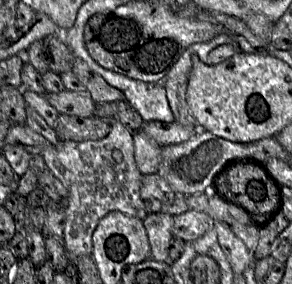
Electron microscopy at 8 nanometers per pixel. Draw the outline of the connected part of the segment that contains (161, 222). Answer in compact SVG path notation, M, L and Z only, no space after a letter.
M161 212L150 213L142 220L146 230L151 255L149 259L172 264L168 260L168 249L170 241L173 238L171 229L173 225L173 216Z

